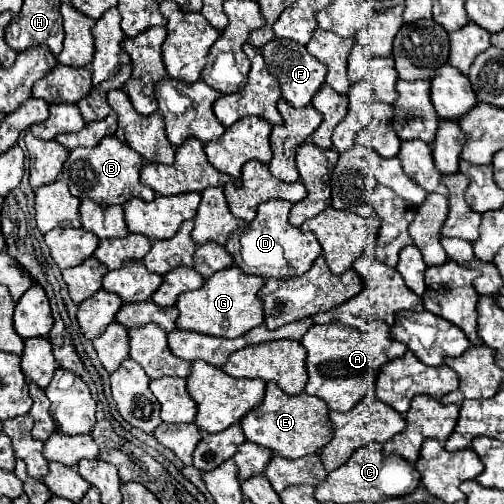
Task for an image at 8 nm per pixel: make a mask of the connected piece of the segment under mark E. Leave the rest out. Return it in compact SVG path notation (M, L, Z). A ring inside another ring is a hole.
M268 382L268 392L262 404L254 410L250 410L242 420L240 426L244 430L244 436L248 442L254 442L258 446L270 448L278 456L284 458L302 458L306 454L318 452L320 446L324 446L330 440L330 426L328 426L328 406L310 394L290 396L284 390L280 390L274 382Z

